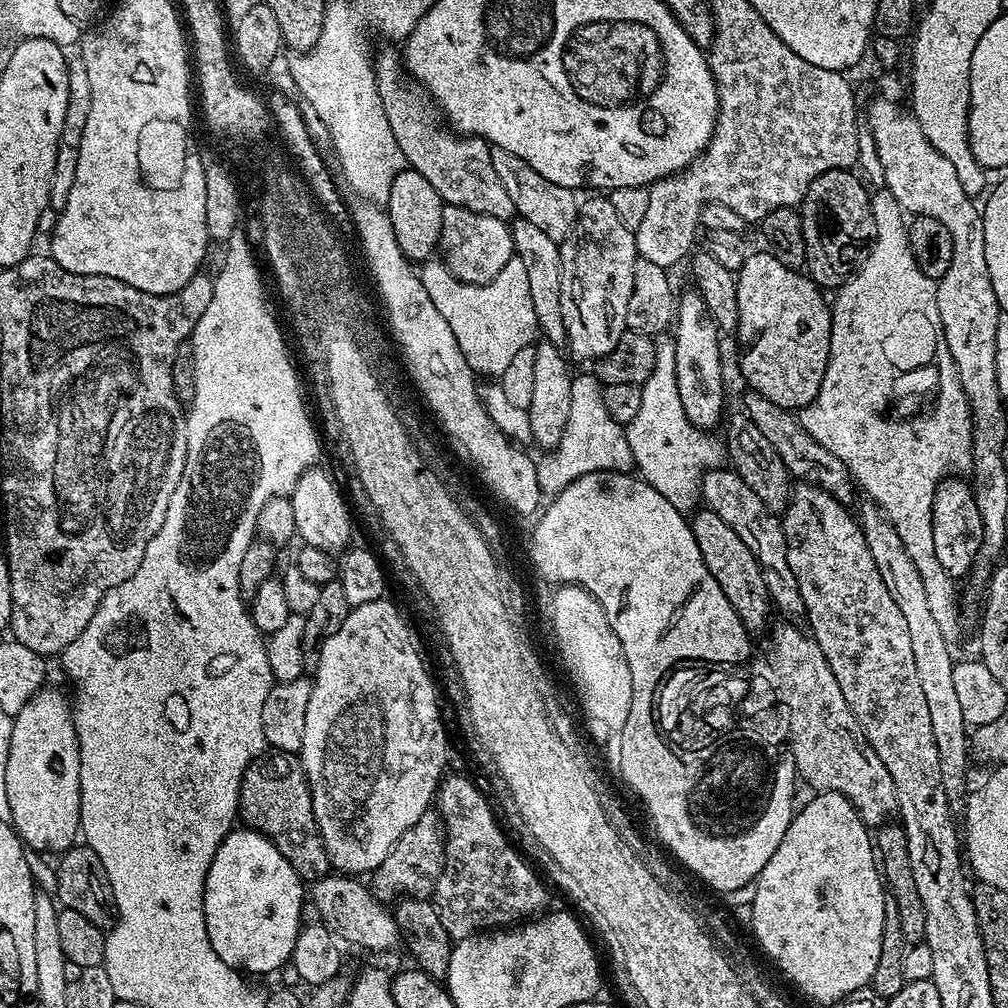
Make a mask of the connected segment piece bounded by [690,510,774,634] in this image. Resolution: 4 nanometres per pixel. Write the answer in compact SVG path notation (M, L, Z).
M711 510L697 511L691 517L690 525L698 542L698 550L702 550L706 570L714 574L714 582L722 586L722 594L726 594L730 606L734 606L744 627L752 634L762 631L764 627L767 629L768 611L773 611L774 605L768 595L766 578L762 574L758 558L752 553L750 546L746 546L746 542L742 542L742 538L734 534L732 527L722 522L722 518L718 518L718 514Z

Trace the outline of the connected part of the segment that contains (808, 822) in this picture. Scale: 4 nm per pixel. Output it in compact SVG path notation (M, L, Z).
M820 792L804 809L797 811L792 817L786 834L782 834L782 842L778 842L778 850L774 850L770 862L756 877L757 893L750 907L752 913L752 932L760 943L760 948L809 996L820 1004L832 1004L843 1001L854 992L861 991L871 981L876 965L878 965L879 951L882 947L883 904L886 889L882 883L880 869L876 862L874 840L870 835L869 825L860 818L855 806L842 794L837 792Z

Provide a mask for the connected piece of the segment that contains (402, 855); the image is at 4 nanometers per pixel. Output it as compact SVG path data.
M429 810L394 842L390 854L376 867L370 876L372 895L381 902L395 901L411 894L416 898L424 898L436 887L436 880L444 869L444 837L441 828L442 820L435 811Z

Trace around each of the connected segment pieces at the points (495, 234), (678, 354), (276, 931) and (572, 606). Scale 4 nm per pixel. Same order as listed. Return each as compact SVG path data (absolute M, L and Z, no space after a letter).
M445 204L442 210L442 234L438 245L439 255L444 265L461 284L475 286L489 284L510 262L514 255L512 230L505 221L490 218L484 214L474 214L462 206Z
M689 290L682 298L679 297L672 332L679 398L692 424L705 430L711 429L710 426L719 420L724 404L722 360L718 338L720 338L719 329L706 312L700 294Z
M247 826L237 827L218 846L204 883L206 934L210 938L210 946L214 946L214 954L218 954L218 958L222 958L226 966L235 968L240 974L279 973L291 961L294 942L302 927L301 912L305 903L305 881L276 849L274 842Z
M561 585L553 592L550 630L558 662L580 704L589 736L604 744L625 728L633 701L633 678L625 651L601 604L588 591L576 585Z

